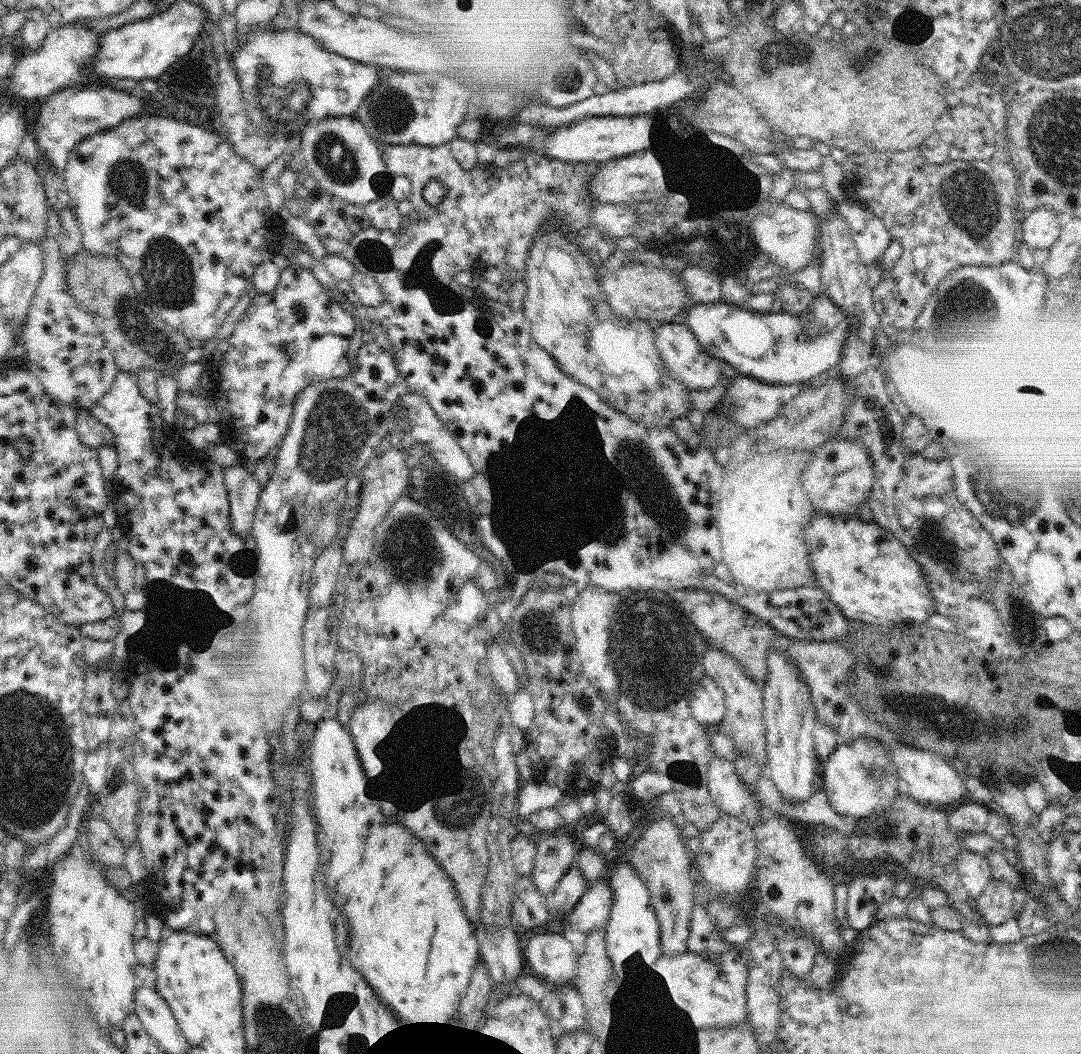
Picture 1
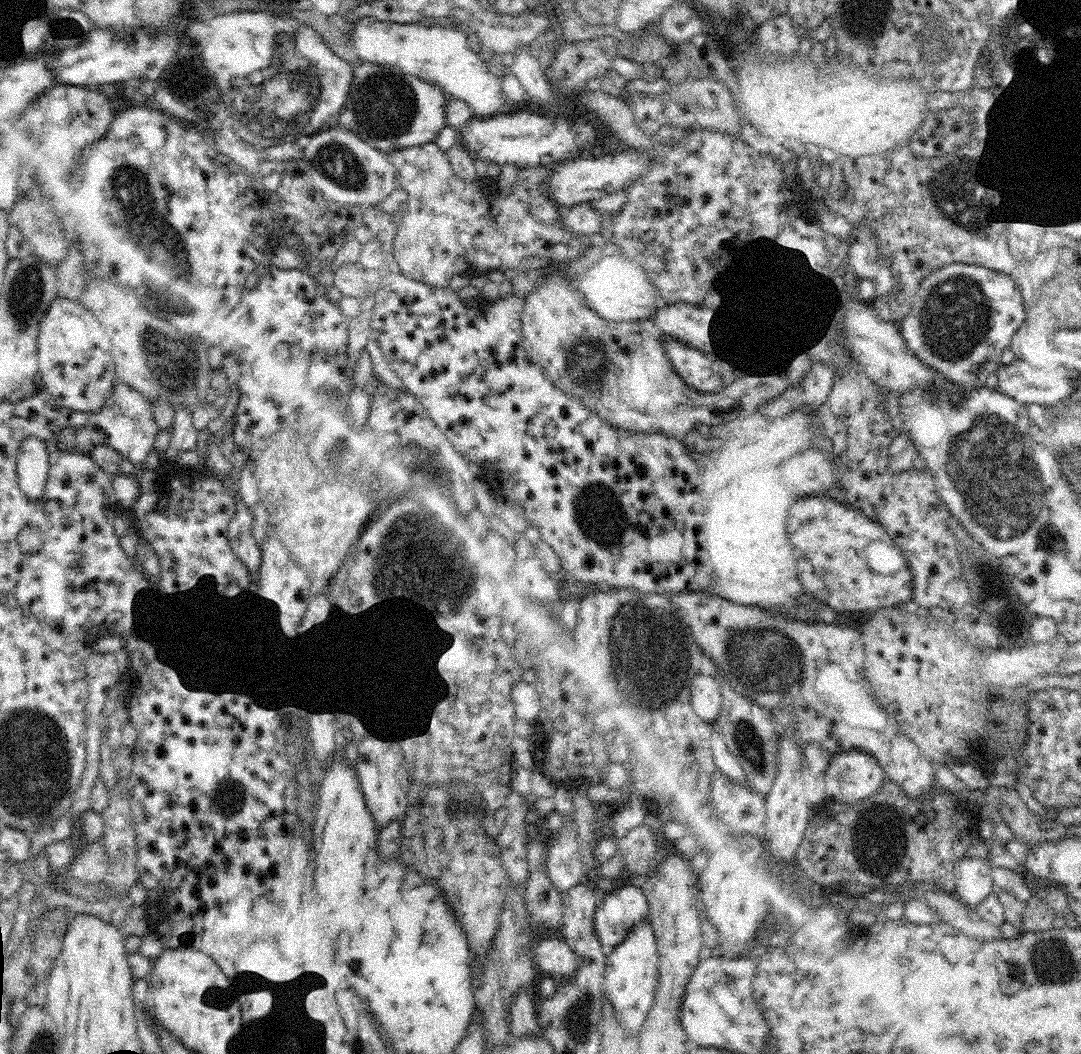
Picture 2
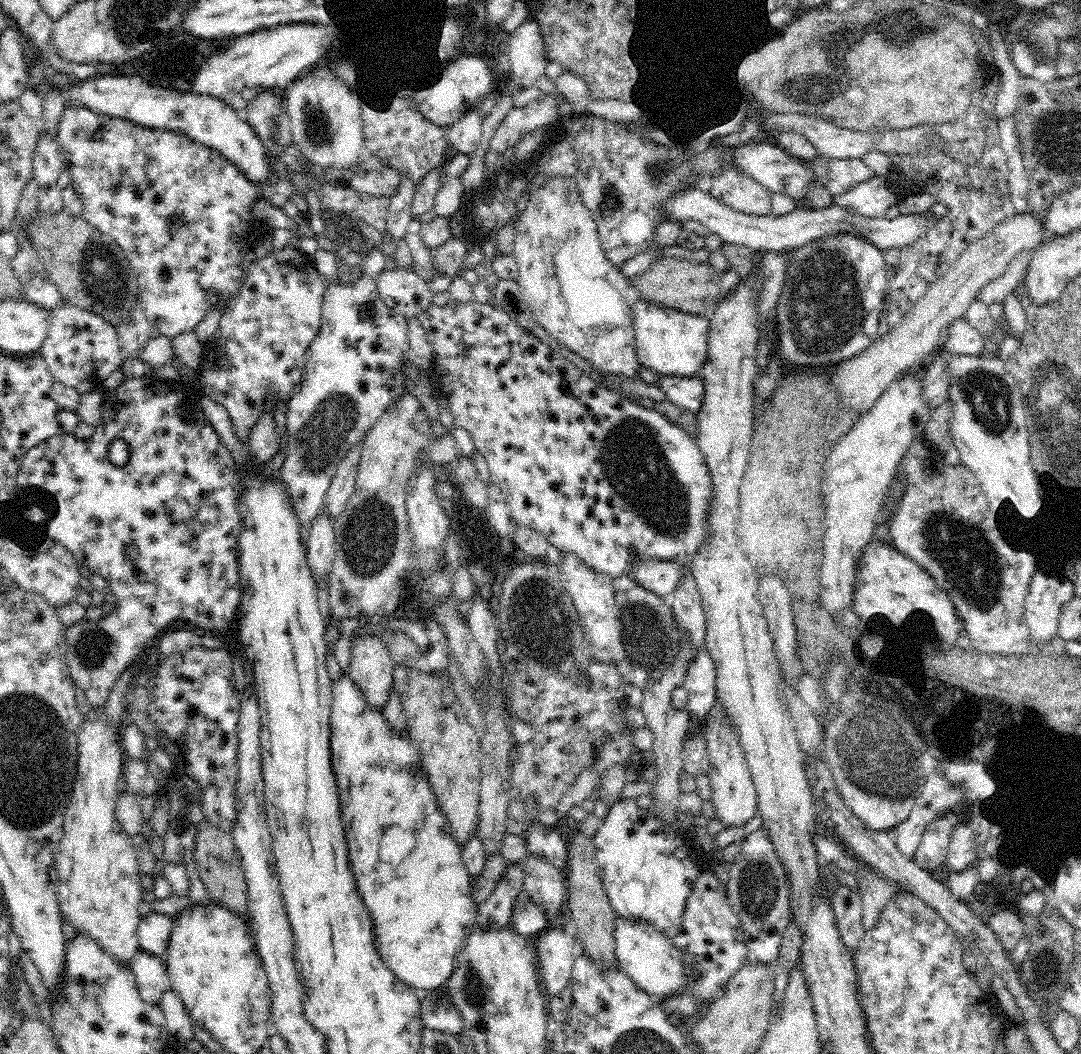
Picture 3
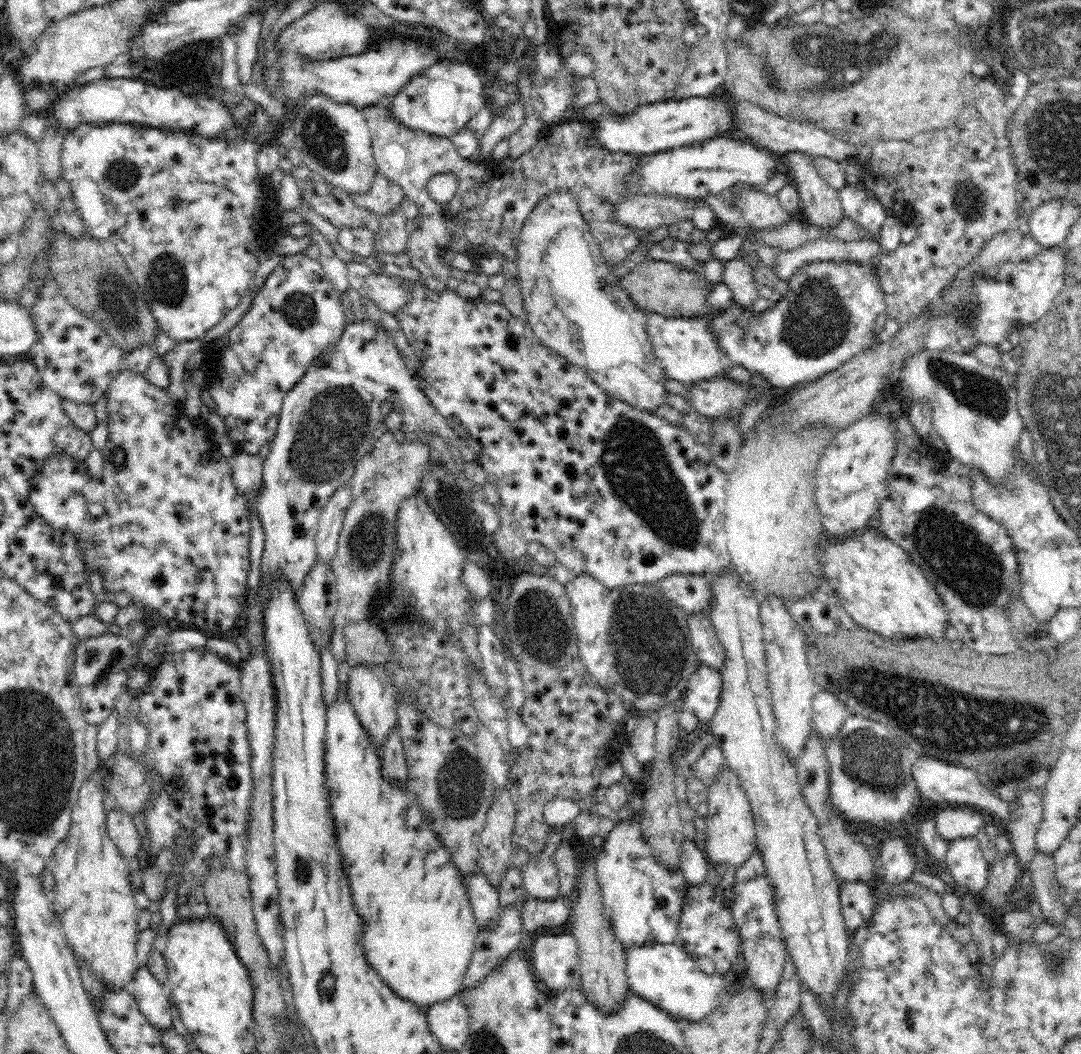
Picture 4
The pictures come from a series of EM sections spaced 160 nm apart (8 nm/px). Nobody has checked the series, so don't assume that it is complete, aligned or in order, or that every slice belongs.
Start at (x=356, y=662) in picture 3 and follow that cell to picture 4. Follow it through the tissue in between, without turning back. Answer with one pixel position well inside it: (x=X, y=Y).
(x=373, y=698)

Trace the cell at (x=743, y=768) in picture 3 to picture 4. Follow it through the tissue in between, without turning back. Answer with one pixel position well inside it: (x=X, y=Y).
(x=731, y=839)

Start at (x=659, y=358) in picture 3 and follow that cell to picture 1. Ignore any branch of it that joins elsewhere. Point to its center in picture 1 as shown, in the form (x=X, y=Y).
(x=687, y=360)

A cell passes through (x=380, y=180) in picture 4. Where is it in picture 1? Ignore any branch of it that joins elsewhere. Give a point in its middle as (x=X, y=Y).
(x=384, y=215)

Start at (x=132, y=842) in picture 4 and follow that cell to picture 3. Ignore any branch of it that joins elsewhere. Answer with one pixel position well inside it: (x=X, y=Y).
(x=129, y=810)

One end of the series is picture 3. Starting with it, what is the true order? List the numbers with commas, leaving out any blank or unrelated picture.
3, 4, 1, 2

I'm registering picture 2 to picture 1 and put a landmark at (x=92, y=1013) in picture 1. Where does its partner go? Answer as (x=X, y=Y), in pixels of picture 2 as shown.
(x=97, y=1018)

